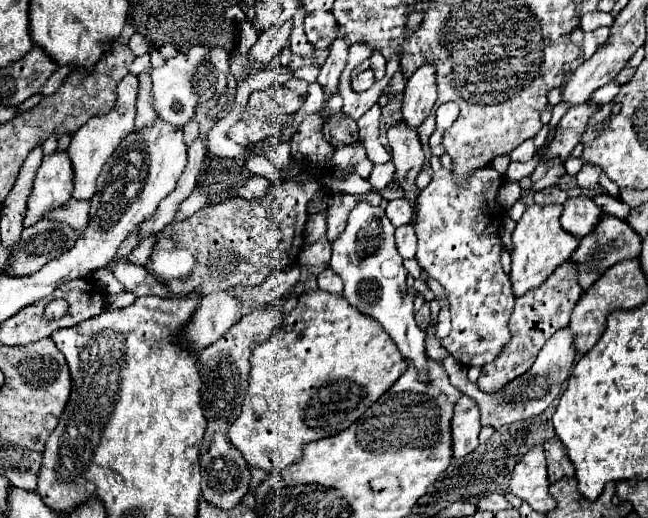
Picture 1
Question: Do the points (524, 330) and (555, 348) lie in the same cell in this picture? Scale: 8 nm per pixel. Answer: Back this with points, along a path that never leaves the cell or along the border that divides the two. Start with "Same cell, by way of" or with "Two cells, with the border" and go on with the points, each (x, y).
Two cells, with the border (477, 384), (480, 391), (484, 393), (500, 392), (508, 383), (524, 376), (524, 373), (530, 370), (542, 347), (554, 336), (558, 329), (569, 326)

